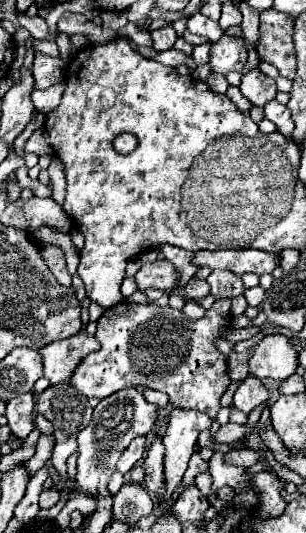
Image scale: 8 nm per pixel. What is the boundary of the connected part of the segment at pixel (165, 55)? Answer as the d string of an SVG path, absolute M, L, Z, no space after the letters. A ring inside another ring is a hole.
M168 49L168 51L162 51L162 53L158 53L158 55L154 57L154 61L158 61L158 63L164 63L164 65L168 65L168 67L178 67L178 65L182 65L182 63L190 65L190 61L194 61L194 59L192 59L190 55L178 53L176 49Z

